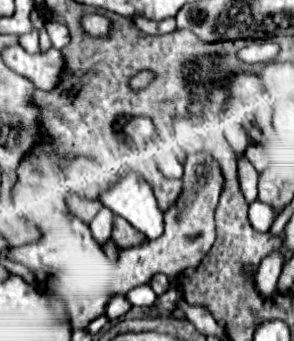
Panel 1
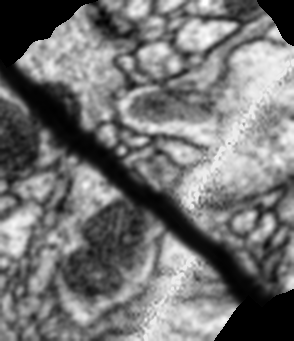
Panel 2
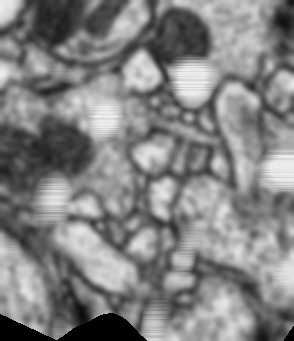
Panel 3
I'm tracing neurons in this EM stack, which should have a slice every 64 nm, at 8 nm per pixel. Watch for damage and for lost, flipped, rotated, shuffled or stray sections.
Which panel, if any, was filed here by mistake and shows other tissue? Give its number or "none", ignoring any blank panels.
1

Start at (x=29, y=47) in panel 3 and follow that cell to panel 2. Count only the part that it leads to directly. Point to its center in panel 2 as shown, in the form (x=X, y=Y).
(x=42, y=183)

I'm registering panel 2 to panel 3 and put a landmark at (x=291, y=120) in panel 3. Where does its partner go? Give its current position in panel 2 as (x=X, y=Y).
(x=192, y=66)

